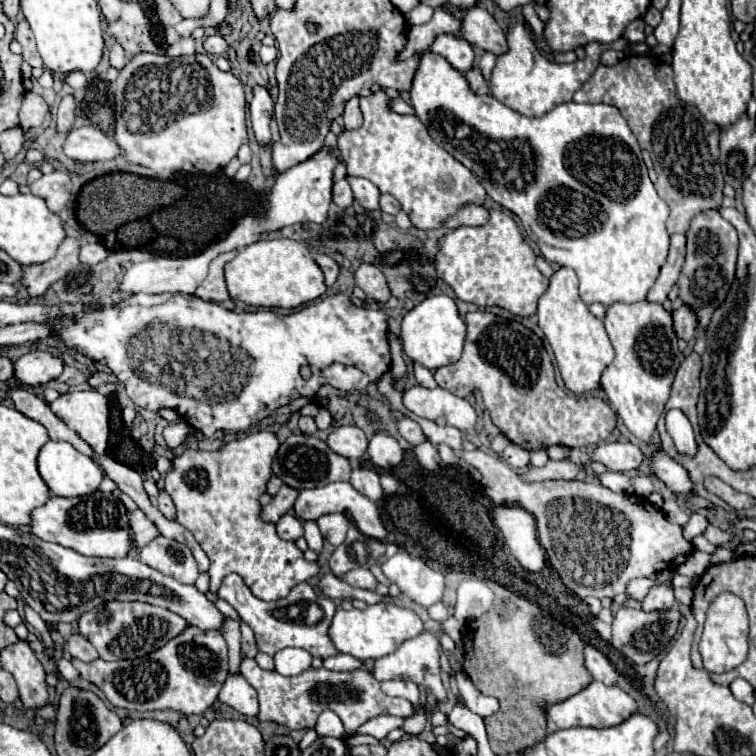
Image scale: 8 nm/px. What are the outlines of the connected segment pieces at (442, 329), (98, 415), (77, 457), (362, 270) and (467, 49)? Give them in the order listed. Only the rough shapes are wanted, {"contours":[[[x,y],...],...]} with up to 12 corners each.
{"contours":[[[449,296],[401,322],[405,354],[427,370],[461,358],[467,326]],[[97,390],[61,394],[49,408],[95,454],[105,454],[109,404]],[[47,442],[37,466],[55,496],[93,494],[101,468],[67,442]],[[359,266],[355,282],[369,300],[385,304],[391,298],[383,272]],[[443,34],[431,52],[461,74],[473,66],[473,48],[463,38]]]}

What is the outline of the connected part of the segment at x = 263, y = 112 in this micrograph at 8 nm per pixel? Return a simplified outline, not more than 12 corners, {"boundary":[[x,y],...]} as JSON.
{"boundary":[[261,86],[253,90],[249,116],[259,146],[271,148],[273,100]]}

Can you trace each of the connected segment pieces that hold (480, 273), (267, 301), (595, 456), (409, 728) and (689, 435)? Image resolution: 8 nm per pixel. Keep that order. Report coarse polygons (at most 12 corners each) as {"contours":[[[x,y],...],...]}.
{"contours":[[[507,212],[439,238],[459,300],[537,312],[549,280]],[[265,238],[225,264],[229,296],[297,308],[325,294],[309,250]],[[631,442],[589,450],[591,462],[613,472],[639,468],[643,452]],[[425,704],[415,716],[401,724],[401,730],[409,736],[419,736],[425,730],[427,710]],[[669,410],[667,430],[683,454],[695,454],[691,422],[681,410]]]}

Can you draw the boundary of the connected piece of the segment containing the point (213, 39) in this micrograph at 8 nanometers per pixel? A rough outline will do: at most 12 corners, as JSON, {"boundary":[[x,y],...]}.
{"boundary":[[221,36],[205,38],[203,48],[209,54],[223,54],[227,42]]}

